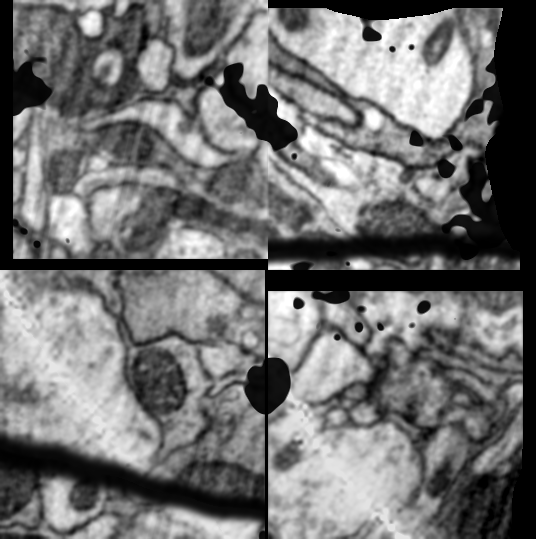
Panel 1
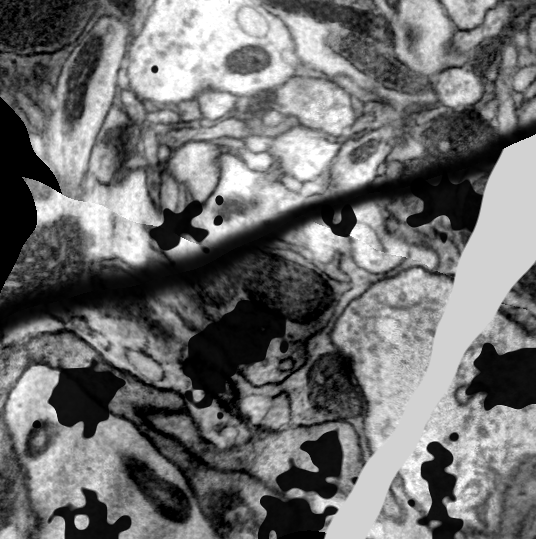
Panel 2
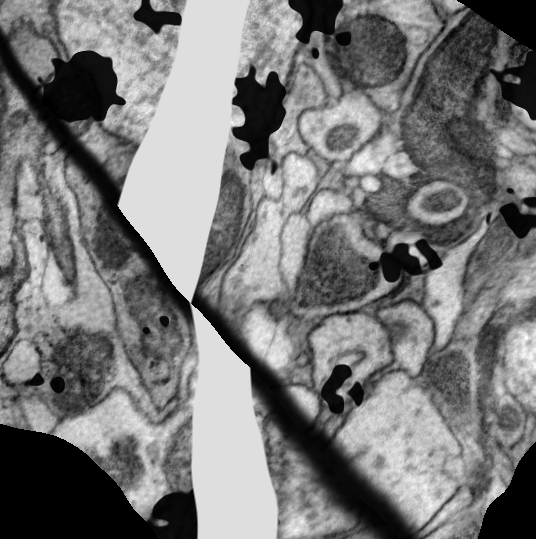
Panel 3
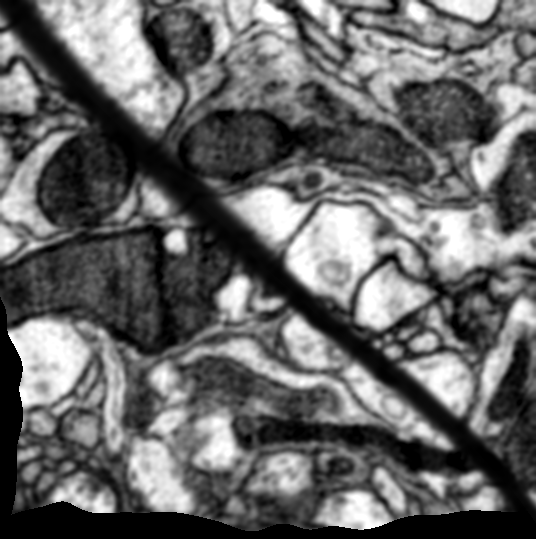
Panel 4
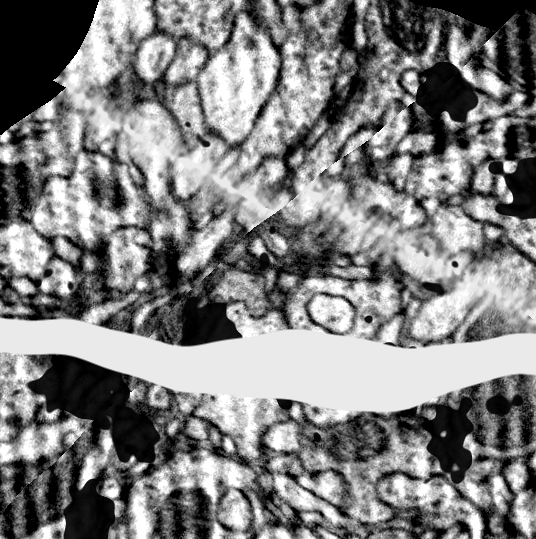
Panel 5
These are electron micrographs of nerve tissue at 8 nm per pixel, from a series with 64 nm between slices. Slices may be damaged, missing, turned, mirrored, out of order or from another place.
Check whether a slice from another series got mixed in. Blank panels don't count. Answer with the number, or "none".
5

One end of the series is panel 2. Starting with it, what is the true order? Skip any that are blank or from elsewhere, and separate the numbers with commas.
2, 4, 1, 3

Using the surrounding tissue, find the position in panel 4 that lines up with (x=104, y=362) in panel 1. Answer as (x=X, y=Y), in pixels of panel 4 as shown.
(x=123, y=23)

